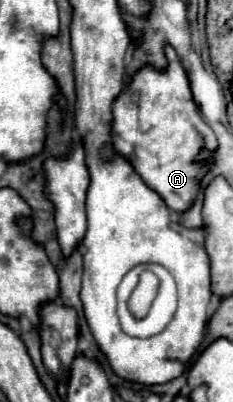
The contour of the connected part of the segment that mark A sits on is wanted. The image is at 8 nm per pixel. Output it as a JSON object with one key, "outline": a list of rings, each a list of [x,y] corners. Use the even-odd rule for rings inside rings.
{"outline":[[[166,47],[166,57],[168,57],[168,71],[156,71],[152,67],[144,67],[140,69],[132,81],[124,87],[124,91],[120,93],[120,97],[114,103],[114,125],[112,125],[112,139],[114,139],[114,147],[120,155],[124,155],[132,167],[136,169],[136,173],[142,177],[142,181],[156,191],[164,203],[174,209],[176,213],[186,211],[198,191],[198,181],[204,173],[204,163],[196,163],[194,157],[198,155],[198,151],[202,147],[208,147],[210,151],[216,149],[216,139],[212,129],[202,121],[194,101],[192,101],[192,93],[188,87],[188,77],[186,71],[176,55],[176,51],[172,47]]]}

